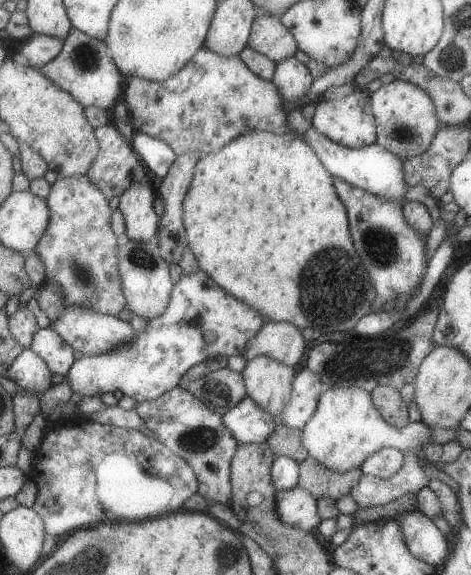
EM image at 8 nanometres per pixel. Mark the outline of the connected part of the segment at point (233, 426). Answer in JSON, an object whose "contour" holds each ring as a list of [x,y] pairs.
{"contour":[[[248,395],[224,413],[223,423],[240,444],[260,444],[268,441],[277,423]]]}

